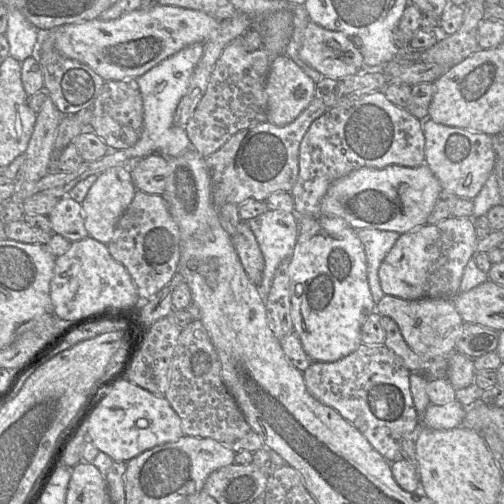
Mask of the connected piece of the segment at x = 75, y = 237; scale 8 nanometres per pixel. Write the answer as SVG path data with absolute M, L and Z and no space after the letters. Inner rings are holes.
M69 197L60 199L47 217L52 233L63 236L71 243L88 237L81 204Z

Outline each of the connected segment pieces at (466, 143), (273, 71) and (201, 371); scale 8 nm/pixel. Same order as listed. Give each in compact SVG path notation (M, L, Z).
M430 118L423 120L422 130L425 137L425 164L438 179L442 189L459 198L473 200L494 170L493 136L443 125Z
M287 55L271 59L266 80L267 122L282 127L294 121L315 96L315 82Z
M201 320L181 330L170 365L165 398L180 417L185 436L214 439L235 453L254 453L264 446L227 390L221 376L221 362Z

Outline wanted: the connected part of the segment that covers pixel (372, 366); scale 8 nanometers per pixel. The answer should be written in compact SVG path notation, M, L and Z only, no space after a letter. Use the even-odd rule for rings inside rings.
M361 343L360 346L349 355L334 362L312 362L311 365L303 372L304 382L309 394L322 404L333 408L346 421L356 427L361 434L367 439L370 445L381 454L390 463L401 459L401 442L408 436L415 436L419 429L419 415L415 409L413 398L410 391L410 371L404 365L402 359L393 351L388 349L384 344L366 345Z

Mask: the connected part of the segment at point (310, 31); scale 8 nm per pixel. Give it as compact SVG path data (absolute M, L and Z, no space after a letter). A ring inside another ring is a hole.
M307 23L299 58L323 77L340 79L365 68L359 49L344 34Z

